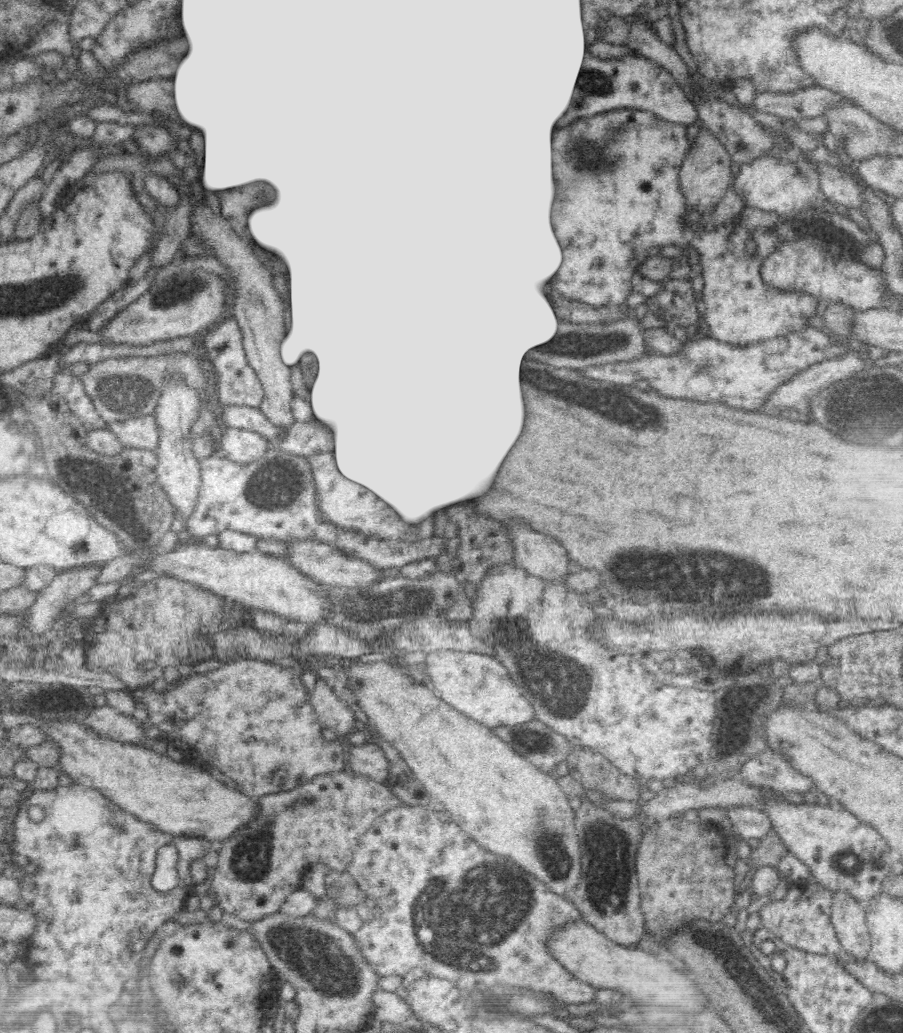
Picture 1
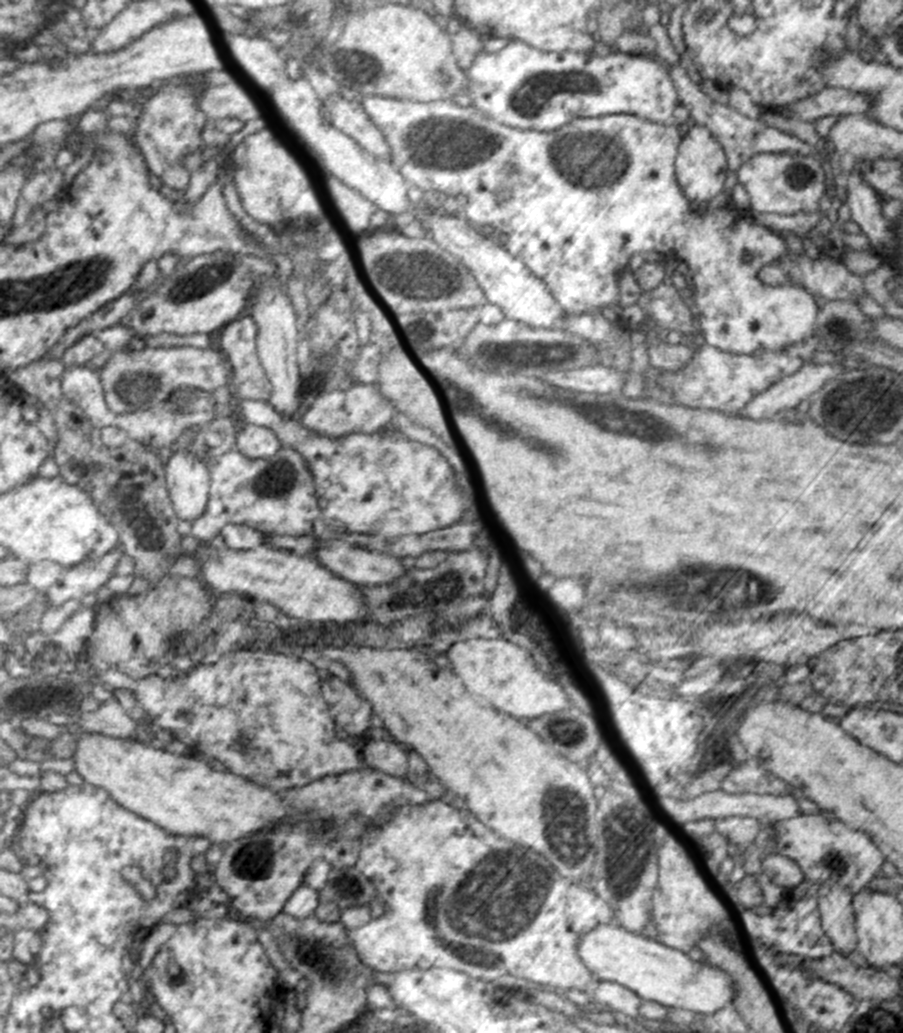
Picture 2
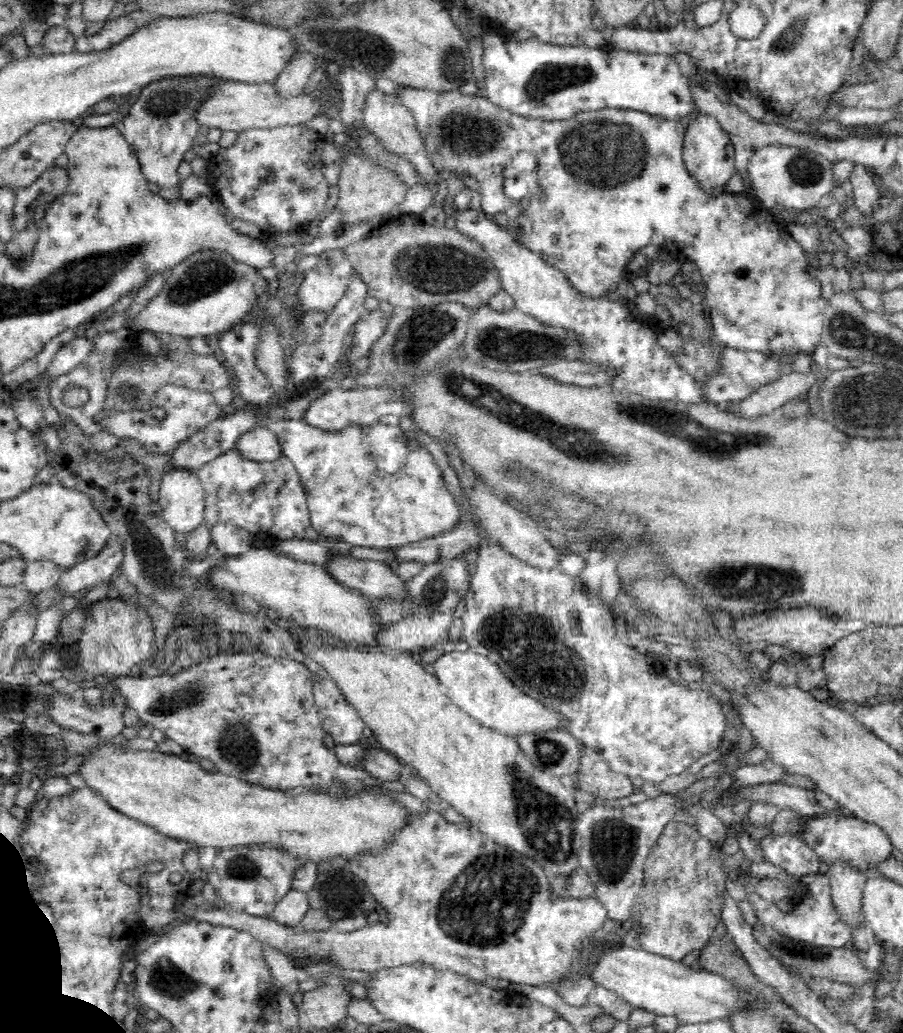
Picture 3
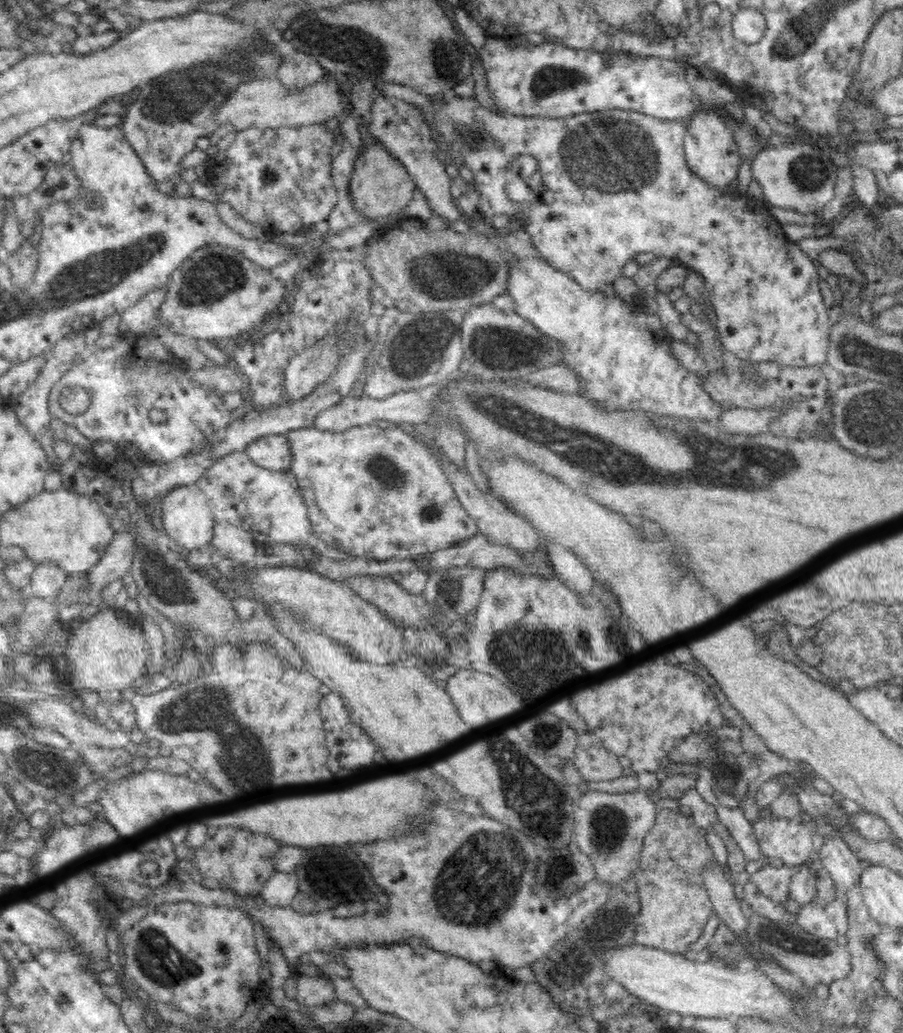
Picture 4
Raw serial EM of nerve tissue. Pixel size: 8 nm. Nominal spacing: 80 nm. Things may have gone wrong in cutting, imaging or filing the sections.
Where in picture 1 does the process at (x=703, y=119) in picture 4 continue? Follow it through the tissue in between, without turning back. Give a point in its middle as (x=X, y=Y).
(x=706, y=173)

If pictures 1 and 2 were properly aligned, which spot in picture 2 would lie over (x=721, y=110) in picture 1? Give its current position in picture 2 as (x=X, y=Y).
(x=716, y=113)

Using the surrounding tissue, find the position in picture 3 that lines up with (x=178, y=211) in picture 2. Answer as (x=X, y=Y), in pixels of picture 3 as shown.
(x=167, y=217)

